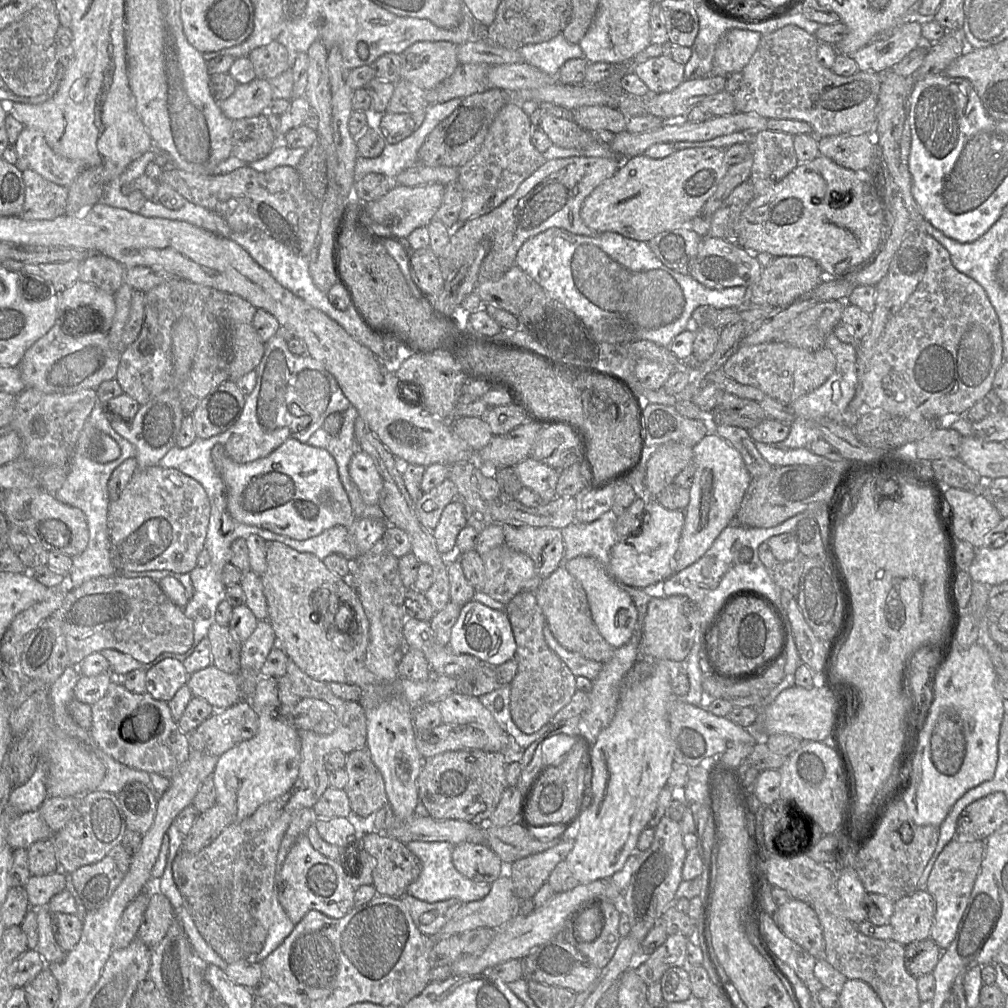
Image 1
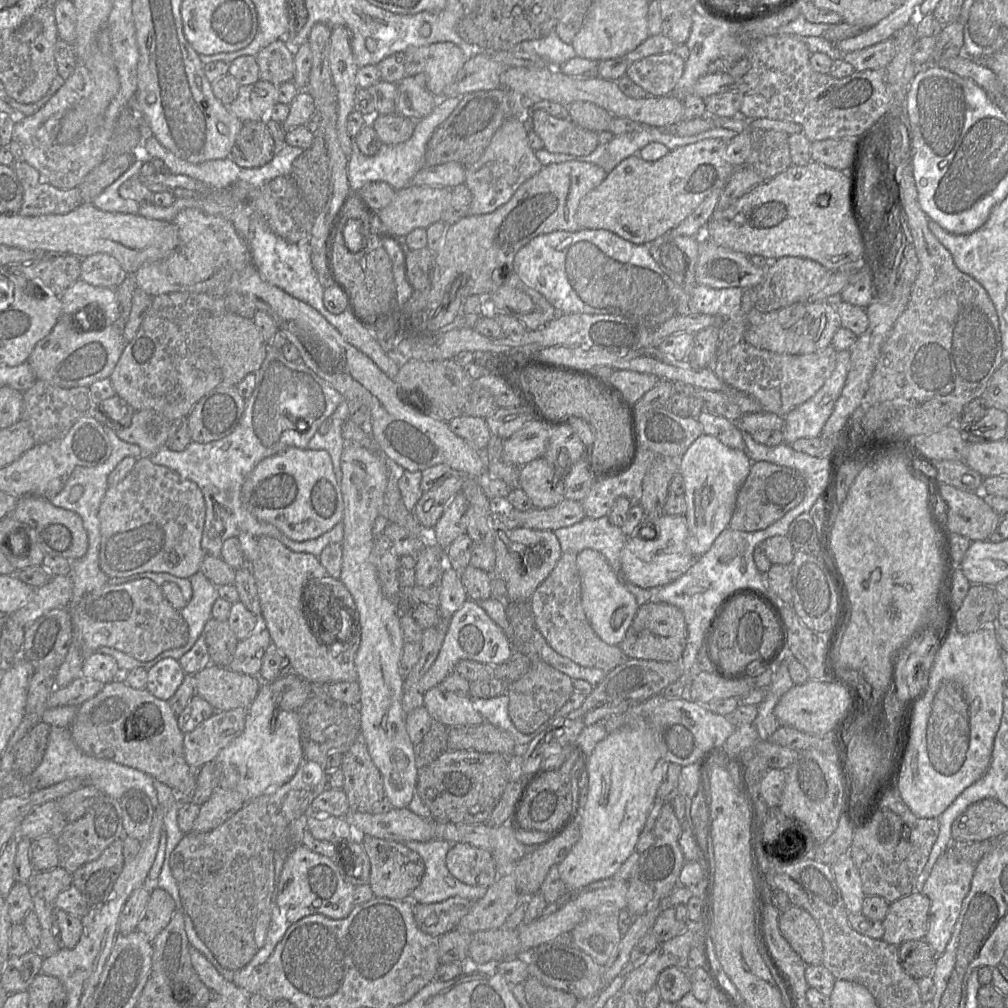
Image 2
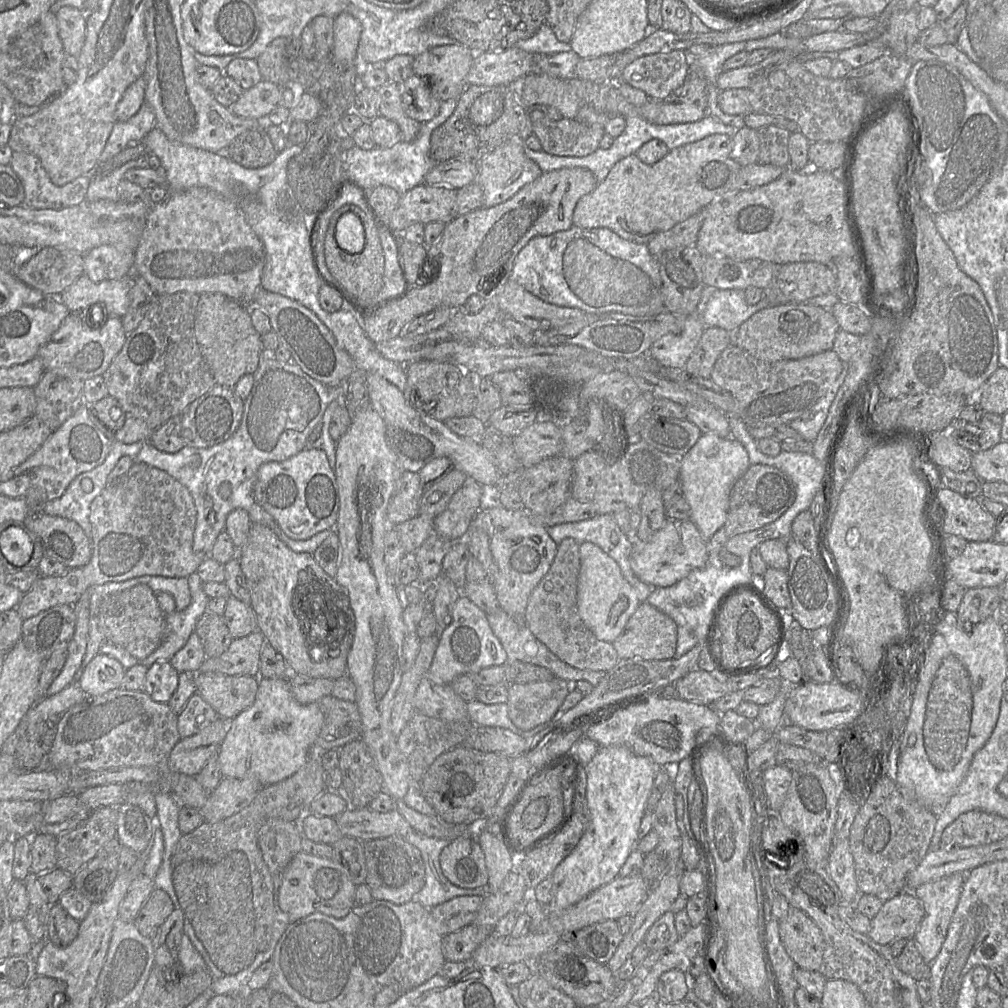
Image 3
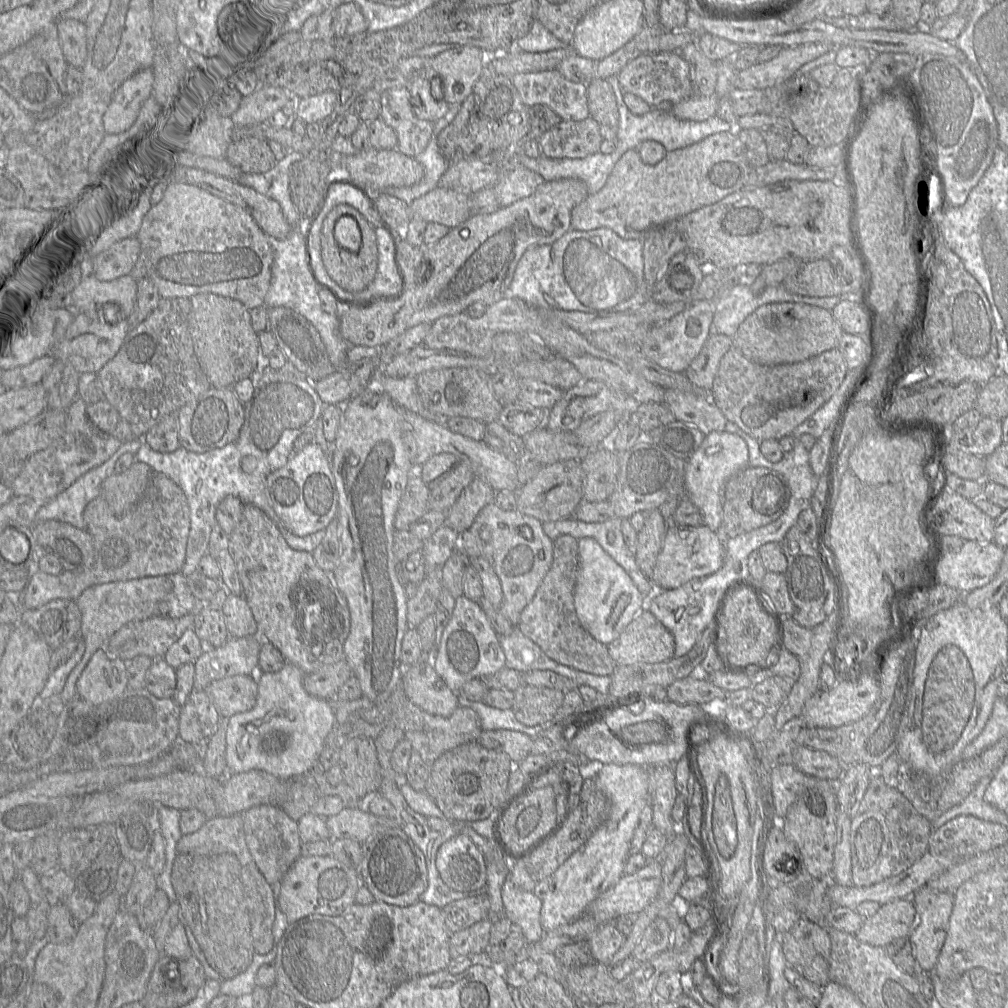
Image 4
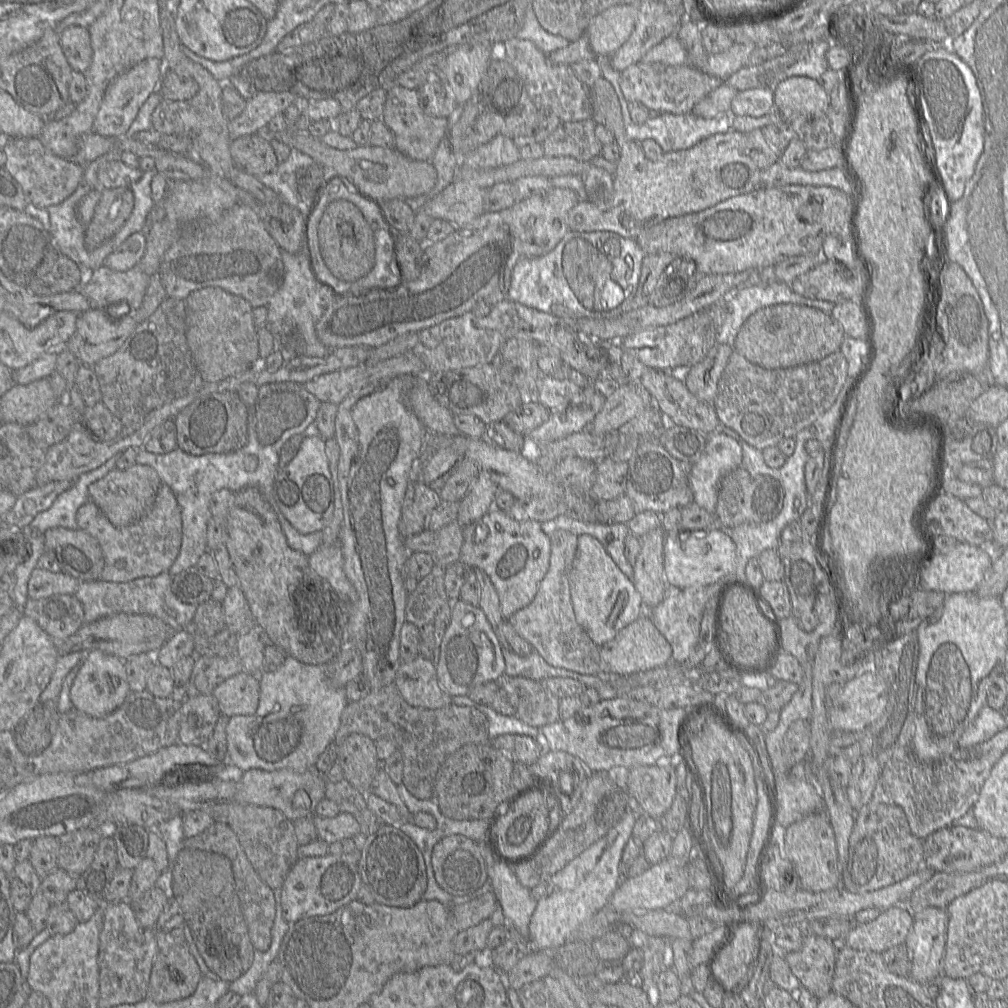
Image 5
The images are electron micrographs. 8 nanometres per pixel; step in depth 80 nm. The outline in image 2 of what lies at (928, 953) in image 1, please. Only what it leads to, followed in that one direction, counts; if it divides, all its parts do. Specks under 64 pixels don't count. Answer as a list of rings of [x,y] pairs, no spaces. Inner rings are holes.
[[[909,940],[898,946],[903,970],[916,981],[932,976],[939,955],[924,940]]]

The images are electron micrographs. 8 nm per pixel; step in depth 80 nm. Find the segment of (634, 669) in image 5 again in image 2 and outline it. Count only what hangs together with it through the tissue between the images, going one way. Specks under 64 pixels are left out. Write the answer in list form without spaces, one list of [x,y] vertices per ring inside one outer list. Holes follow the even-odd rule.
[[[649,601],[639,606],[618,646],[627,659],[676,662],[681,660],[686,642],[687,627],[683,612],[671,604]]]

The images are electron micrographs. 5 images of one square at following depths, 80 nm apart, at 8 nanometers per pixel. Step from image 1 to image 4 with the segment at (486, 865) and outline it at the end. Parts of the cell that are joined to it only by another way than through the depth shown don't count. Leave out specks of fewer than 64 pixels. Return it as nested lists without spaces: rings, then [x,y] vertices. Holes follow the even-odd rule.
[[[458,834],[440,846],[436,867],[444,883],[455,891],[475,891],[487,883],[485,857],[465,834]]]

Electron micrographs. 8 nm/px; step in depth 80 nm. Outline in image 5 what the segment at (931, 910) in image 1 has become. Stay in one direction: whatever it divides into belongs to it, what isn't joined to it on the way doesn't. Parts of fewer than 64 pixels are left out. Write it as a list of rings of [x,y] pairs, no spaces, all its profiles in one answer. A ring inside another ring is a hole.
[[[895,905],[870,922],[854,923],[842,942],[855,950],[882,953],[904,943],[912,923],[912,911],[906,905]]]

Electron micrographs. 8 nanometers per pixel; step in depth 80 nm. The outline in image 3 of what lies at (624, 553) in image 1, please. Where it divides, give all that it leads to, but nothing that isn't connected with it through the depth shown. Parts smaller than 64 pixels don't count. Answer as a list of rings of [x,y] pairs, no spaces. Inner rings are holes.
[[[667,519],[662,528],[649,540],[634,539],[630,565],[634,574],[644,583],[657,588],[669,587],[695,569],[705,566],[708,558],[707,541],[691,520]]]

